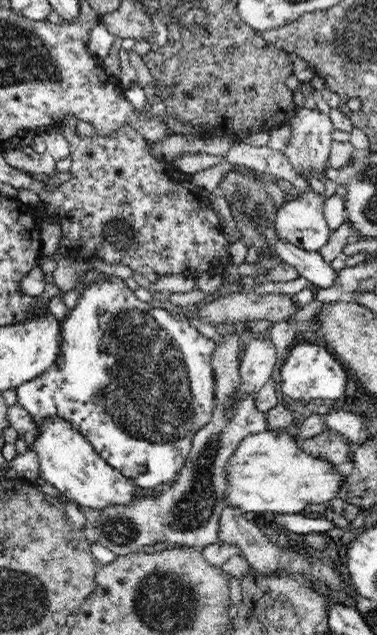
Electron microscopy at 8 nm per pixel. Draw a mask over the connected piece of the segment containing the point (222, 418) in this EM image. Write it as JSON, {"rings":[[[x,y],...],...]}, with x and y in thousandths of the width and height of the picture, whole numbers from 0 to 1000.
{"rings":[[[634,524],[592,528],[586,543],[565,550],[557,556],[557,581],[565,587],[565,643],[557,647],[557,660],[546,663],[544,672],[512,685],[507,706],[491,734],[462,754],[454,764],[454,780],[459,783],[379,783],[353,786],[353,792],[292,794],[284,798],[263,800],[265,816],[244,825],[255,830],[260,854],[286,861],[305,874],[342,874],[377,866],[385,858],[408,858],[411,861],[456,860],[467,855],[496,858],[533,869],[546,858],[560,858],[581,850],[581,820],[586,808],[605,795],[597,789],[597,745],[599,726],[618,717],[629,707],[631,698],[650,691],[653,685],[676,685],[682,680],[708,679],[711,669],[703,661],[700,649],[679,641],[676,617],[639,617],[639,569],[645,569],[650,550],[639,540]]]}

